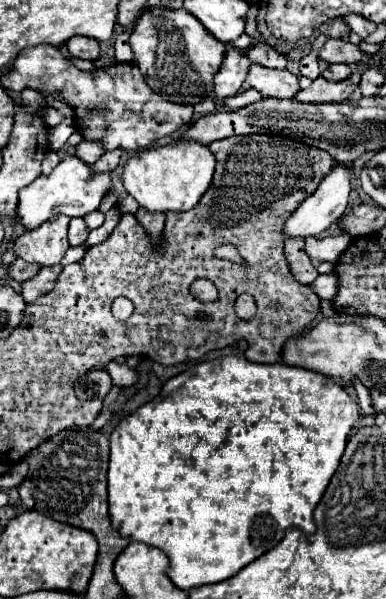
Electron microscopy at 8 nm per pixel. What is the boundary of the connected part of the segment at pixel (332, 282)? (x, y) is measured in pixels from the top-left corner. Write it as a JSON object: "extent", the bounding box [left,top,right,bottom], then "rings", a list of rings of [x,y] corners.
{"extent":[308,273,338,301],"rings":[[[330,273],[328,279],[326,279],[324,275],[318,275],[318,279],[316,279],[314,283],[310,283],[308,287],[310,287],[318,297],[322,297],[322,299],[328,297],[328,301],[332,301],[332,299],[336,297],[336,293],[338,293],[338,275],[336,275],[336,273]]]}

